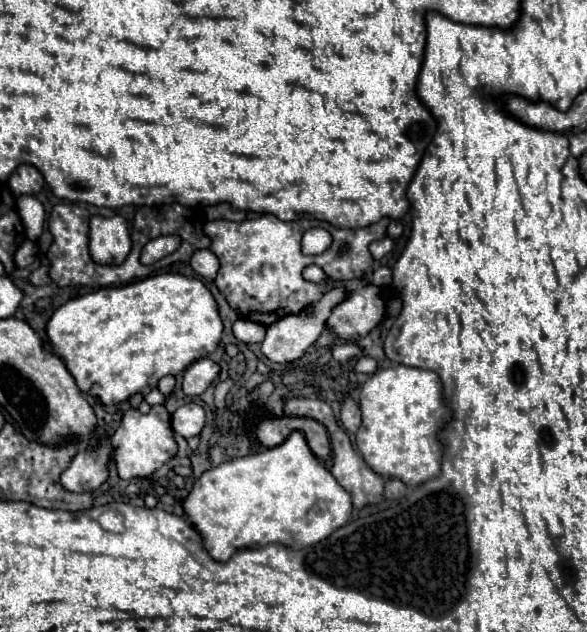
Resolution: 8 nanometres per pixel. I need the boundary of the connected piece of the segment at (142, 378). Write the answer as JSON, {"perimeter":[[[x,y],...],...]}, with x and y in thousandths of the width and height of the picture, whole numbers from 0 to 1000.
{"perimeter":[[[312,434],[254,437],[216,453],[175,454],[124,472],[94,491],[80,519],[90,557],[111,570],[135,617],[165,627],[179,642],[203,639],[237,620],[257,620],[278,595],[300,595],[322,573],[359,560],[380,528],[380,509],[363,465],[339,440],[319,440]]]}

